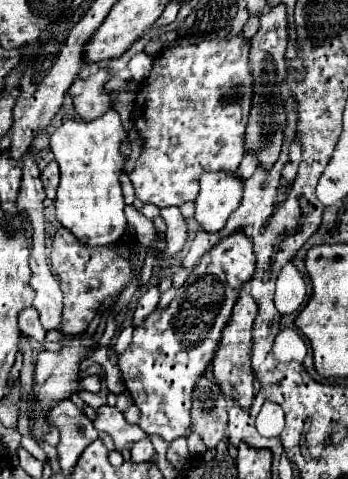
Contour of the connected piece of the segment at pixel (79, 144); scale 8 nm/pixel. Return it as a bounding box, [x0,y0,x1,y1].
[51,109,127,247]

